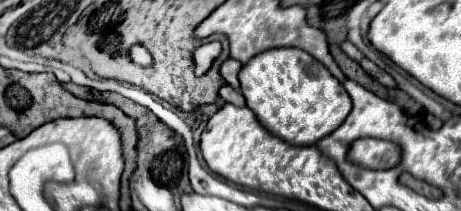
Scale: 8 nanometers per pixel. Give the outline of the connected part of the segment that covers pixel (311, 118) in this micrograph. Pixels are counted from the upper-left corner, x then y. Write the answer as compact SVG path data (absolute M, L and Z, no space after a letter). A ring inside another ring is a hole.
M283 47L255 55L239 71L241 93L267 131L291 145L315 145L335 131L351 113L345 87L303 49Z

